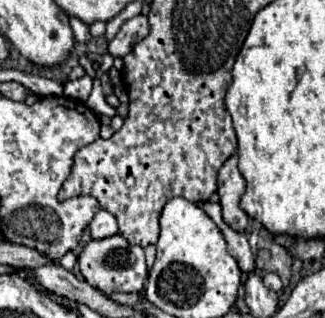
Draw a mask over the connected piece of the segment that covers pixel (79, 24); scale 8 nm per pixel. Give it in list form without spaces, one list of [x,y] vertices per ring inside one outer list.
[[[70,16],[70,26],[72,26],[72,32],[74,32],[74,38],[76,42],[88,42],[90,40],[90,30],[88,30],[88,24],[84,24],[82,20]]]

